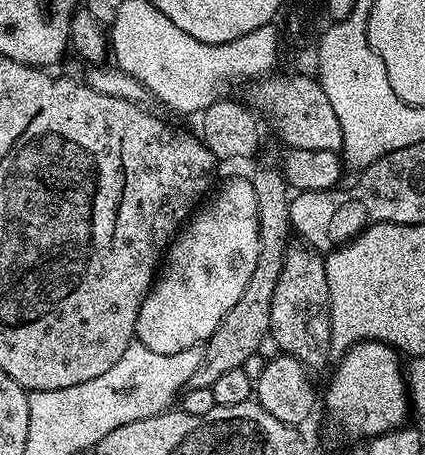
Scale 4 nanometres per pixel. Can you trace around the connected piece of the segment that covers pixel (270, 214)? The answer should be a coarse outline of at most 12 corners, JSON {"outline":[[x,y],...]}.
{"outline":[[282,168],[251,177],[253,279],[205,343],[190,388],[242,369],[271,332],[273,287],[292,236]]}

